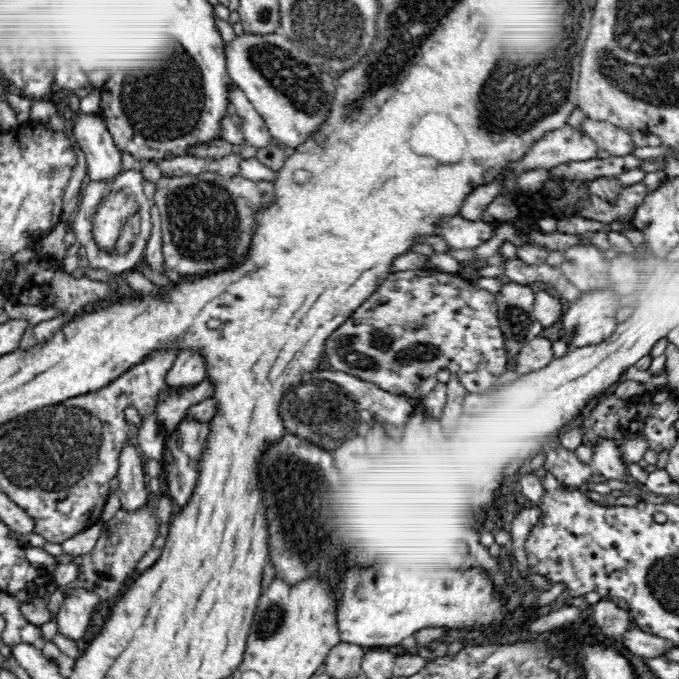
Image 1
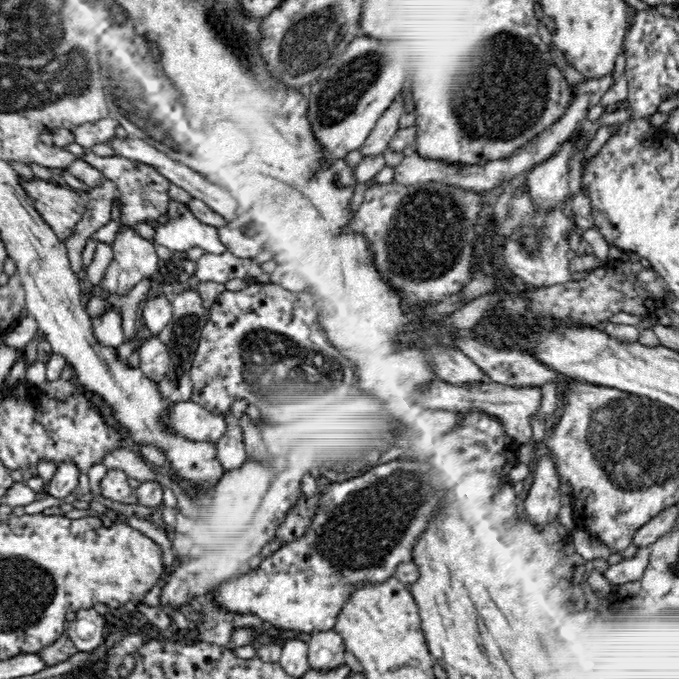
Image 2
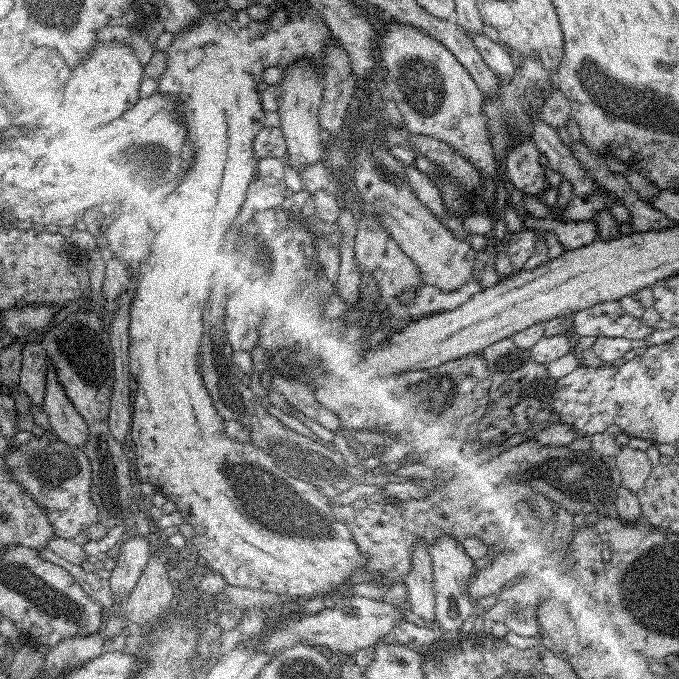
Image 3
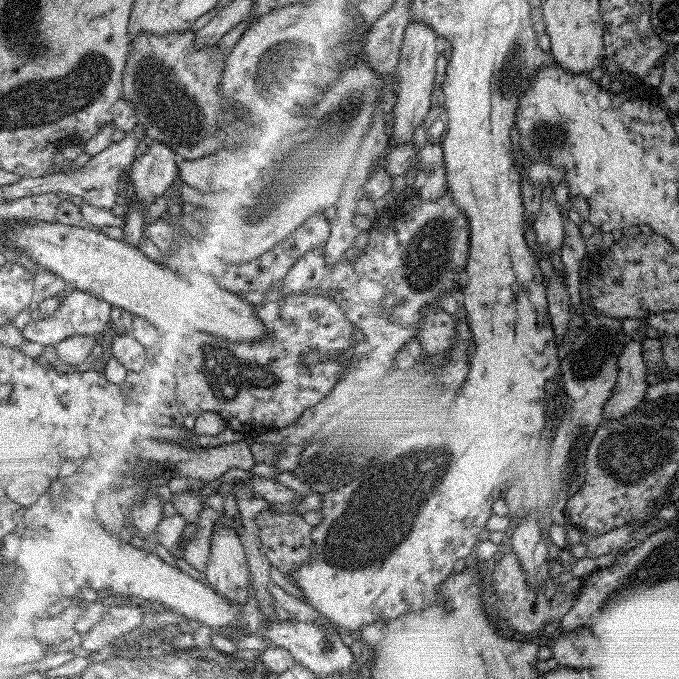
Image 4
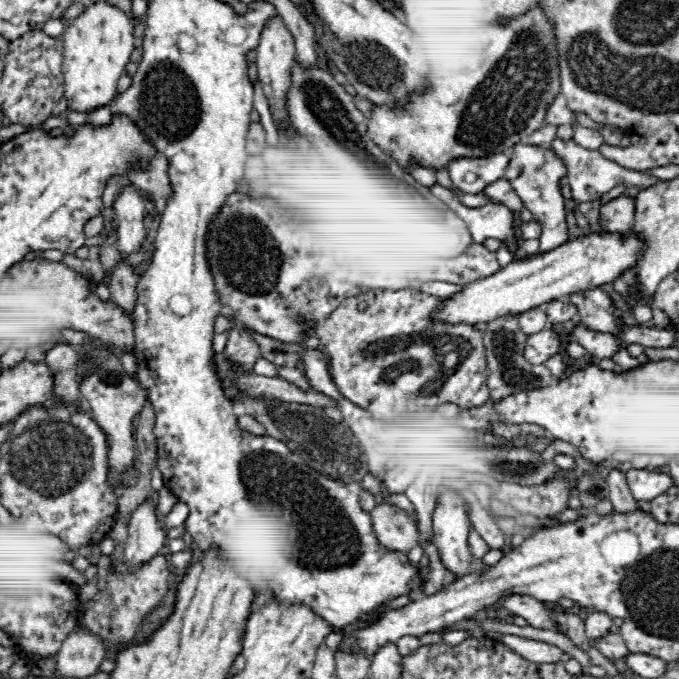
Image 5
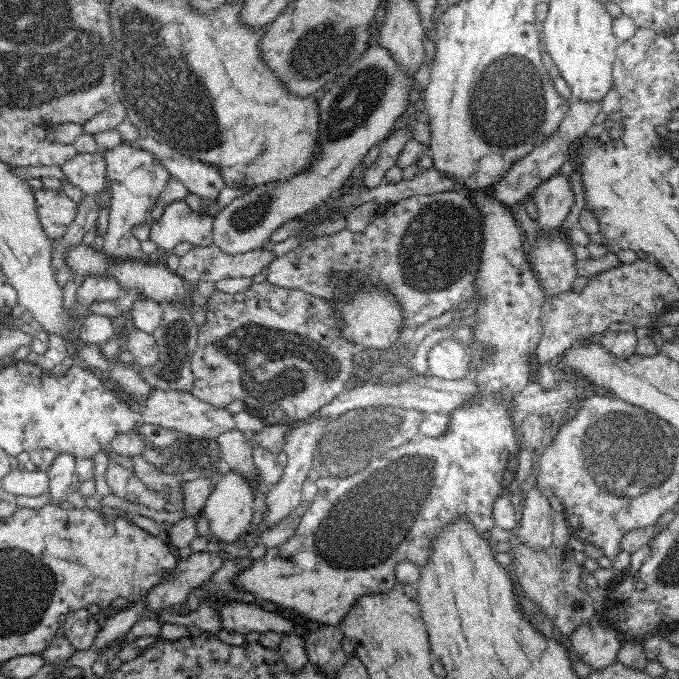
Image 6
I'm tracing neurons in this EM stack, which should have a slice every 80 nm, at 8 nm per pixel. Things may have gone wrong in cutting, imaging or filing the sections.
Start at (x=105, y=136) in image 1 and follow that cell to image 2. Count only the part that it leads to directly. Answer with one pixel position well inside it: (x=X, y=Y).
(x=548, y=183)

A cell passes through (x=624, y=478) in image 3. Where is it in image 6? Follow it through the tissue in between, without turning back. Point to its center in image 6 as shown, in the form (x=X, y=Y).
(x=23, y=483)

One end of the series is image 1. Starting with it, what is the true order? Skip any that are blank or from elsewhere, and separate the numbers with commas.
1, 2, 6, 5, 4, 3

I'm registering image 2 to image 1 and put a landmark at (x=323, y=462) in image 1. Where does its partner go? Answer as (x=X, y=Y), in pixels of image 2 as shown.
(x=353, y=487)

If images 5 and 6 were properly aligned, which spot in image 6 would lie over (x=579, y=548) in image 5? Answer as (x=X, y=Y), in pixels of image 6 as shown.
(x=99, y=548)

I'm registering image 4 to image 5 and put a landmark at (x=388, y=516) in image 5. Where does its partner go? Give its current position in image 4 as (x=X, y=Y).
(x=287, y=525)

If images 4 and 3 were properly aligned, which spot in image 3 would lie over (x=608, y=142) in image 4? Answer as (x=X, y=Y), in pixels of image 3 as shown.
(x=58, y=163)

